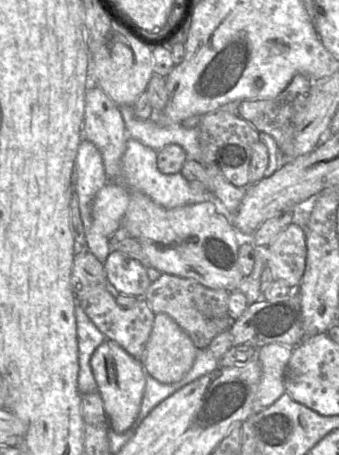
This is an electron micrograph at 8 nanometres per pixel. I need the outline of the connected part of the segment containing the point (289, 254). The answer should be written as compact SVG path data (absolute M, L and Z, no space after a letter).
M291 223L277 235L267 248L267 267L269 268L272 278L275 280L284 280L292 288L297 288L304 273L307 253L306 236L303 228Z

